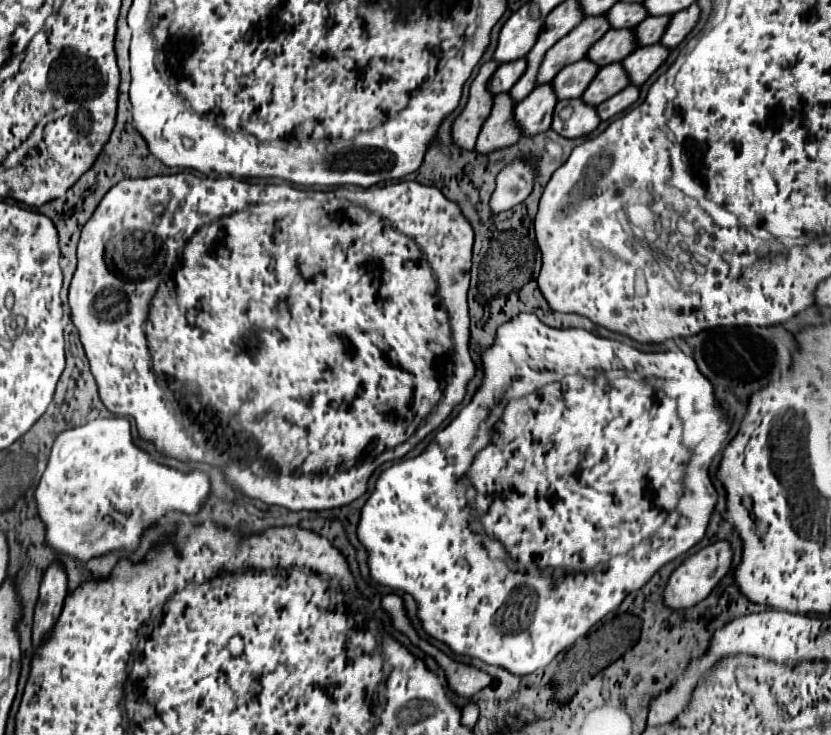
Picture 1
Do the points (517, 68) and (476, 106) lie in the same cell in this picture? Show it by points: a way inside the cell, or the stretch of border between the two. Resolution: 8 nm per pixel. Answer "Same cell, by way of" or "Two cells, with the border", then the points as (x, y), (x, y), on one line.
Two cells, with the border (494, 95), (492, 95), (487, 90), (488, 81), (491, 79), (491, 76), (495, 73), (495, 70), (500, 65)

